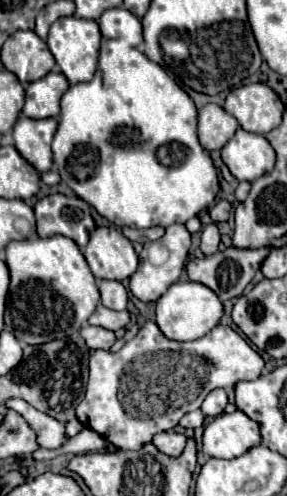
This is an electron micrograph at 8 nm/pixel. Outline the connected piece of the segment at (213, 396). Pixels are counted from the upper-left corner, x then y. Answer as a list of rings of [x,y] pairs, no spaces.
[[[215,389],[215,391],[211,391],[211,393],[207,395],[207,399],[203,401],[201,411],[203,411],[207,417],[217,417],[217,415],[223,413],[225,405],[227,405],[227,393],[225,393],[223,389]]]

